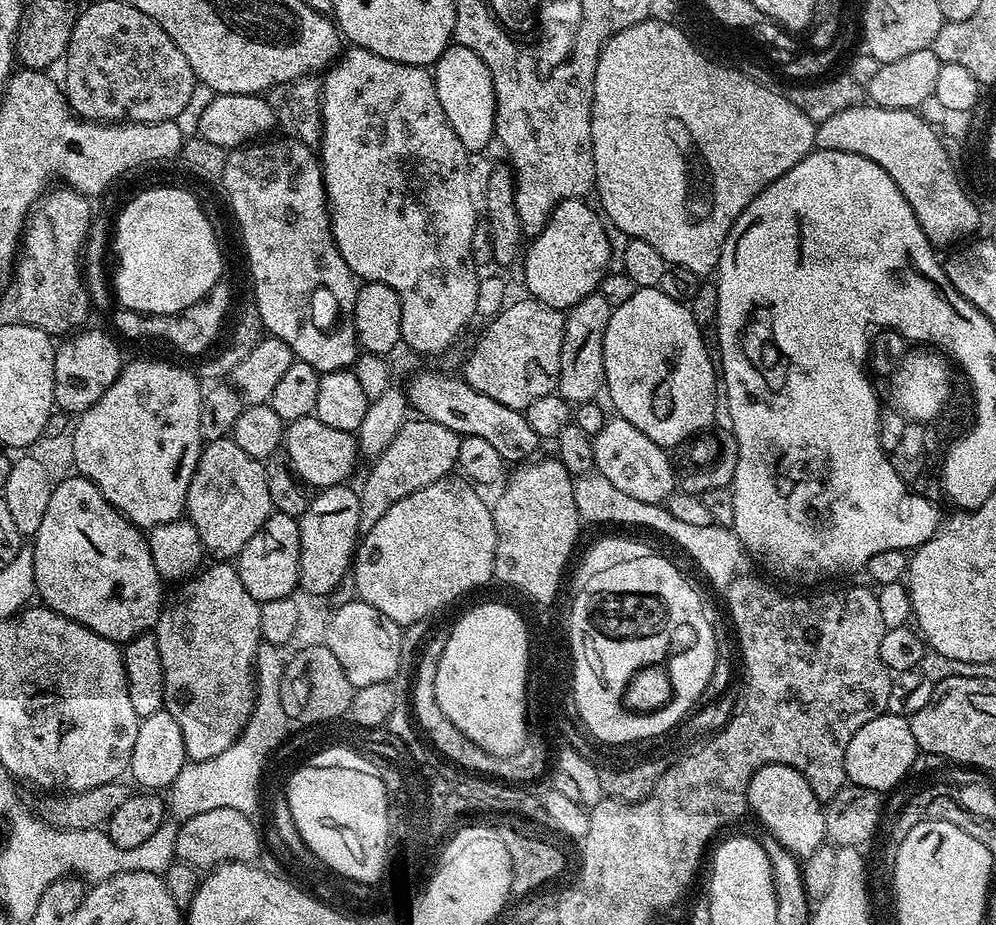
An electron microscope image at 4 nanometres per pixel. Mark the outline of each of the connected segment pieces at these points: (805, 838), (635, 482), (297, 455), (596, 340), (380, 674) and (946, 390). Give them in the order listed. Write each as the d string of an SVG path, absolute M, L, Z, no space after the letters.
M767 764L758 770L748 788L748 805L756 811L758 819L764 823L769 837L787 848L797 857L803 858L814 854L825 843L824 809L822 801L806 782L804 773L785 764Z
M619 414L607 417L606 422L596 435L592 436L594 446L595 471L615 489L641 502L663 505L678 488L678 472L668 461L669 453L659 448L642 430L638 430Z
M316 415L287 421L284 429L283 451L287 452L292 469L312 490L339 488L347 485L356 472L356 463L362 460L357 437L346 430L326 426Z
M597 290L591 292L582 302L567 309L564 318L564 337L562 338L562 366L560 367L559 395L569 404L577 406L595 401L605 387L604 382L604 339L606 326L610 326L613 306L602 298Z
M351 598L328 620L328 639L326 645L338 658L339 665L346 672L346 676L354 689L362 686L370 686L374 682L386 682L397 675L400 668L400 632L401 625L395 624L390 618L386 618L374 606L359 598Z
M872 320L872 324L868 324L868 328L864 328L865 342L874 342L880 340L871 349L871 359L885 360L888 368L892 373L885 380L876 380L874 391L882 401L882 406L876 407L876 456L882 458L887 456L894 466L915 466L920 468L920 464L916 464L916 460L912 460L912 456L916 456L916 452L932 452L932 460L936 460L936 452L944 452L944 476L948 476L948 420L952 420L952 452L956 452L956 448L960 448L960 444L964 444L964 440L968 440L968 436L972 436L972 432L976 432L976 428L980 428L980 388L976 388L976 380L972 380L972 372L968 372L968 368L964 368L964 360L960 360L960 356L956 356L956 352L952 352L952 348L944 348L944 344L936 344L936 340L924 340L924 336L908 336L908 332L904 332L904 328L896 328L896 324L876 324L876 320Z

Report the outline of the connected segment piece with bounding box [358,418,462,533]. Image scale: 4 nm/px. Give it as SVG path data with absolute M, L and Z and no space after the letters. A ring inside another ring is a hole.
M423 418L405 421L390 445L371 463L372 468L359 487L361 533L373 528L395 502L449 475L457 467L461 439L446 426L434 421Z

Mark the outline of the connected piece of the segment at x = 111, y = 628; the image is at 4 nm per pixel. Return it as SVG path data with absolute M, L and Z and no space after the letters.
M69 474L53 487L50 506L46 506L46 515L36 535L31 537L30 547L34 554L36 596L44 599L41 601L53 612L86 626L117 646L155 629L166 604L166 595L150 554L148 537L105 498L94 482L79 474Z

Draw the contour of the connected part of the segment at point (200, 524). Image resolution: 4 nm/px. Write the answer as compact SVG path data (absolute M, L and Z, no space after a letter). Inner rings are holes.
M231 438L207 441L200 449L198 466L194 470L194 478L190 478L186 514L198 530L202 538L202 546L209 557L220 562L228 562L239 556L242 546L262 530L266 518L272 515L274 509L270 502L270 482L265 461L256 460L238 442Z

